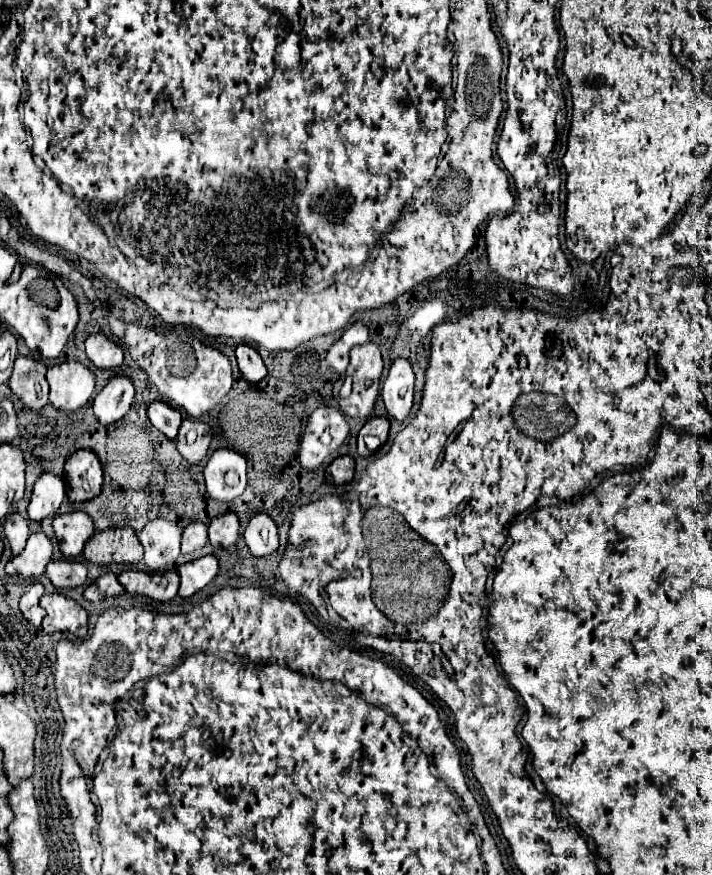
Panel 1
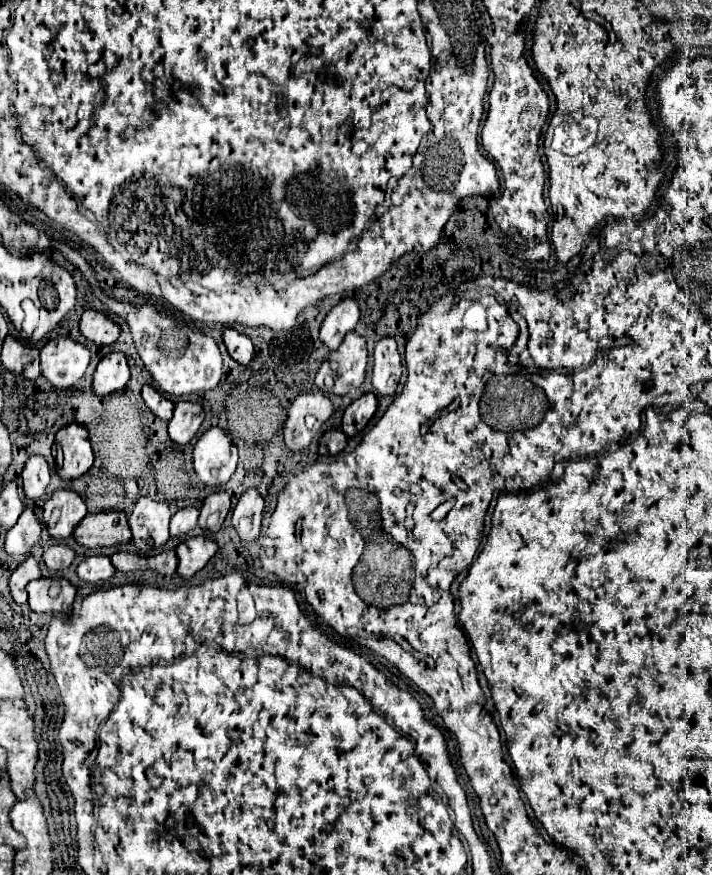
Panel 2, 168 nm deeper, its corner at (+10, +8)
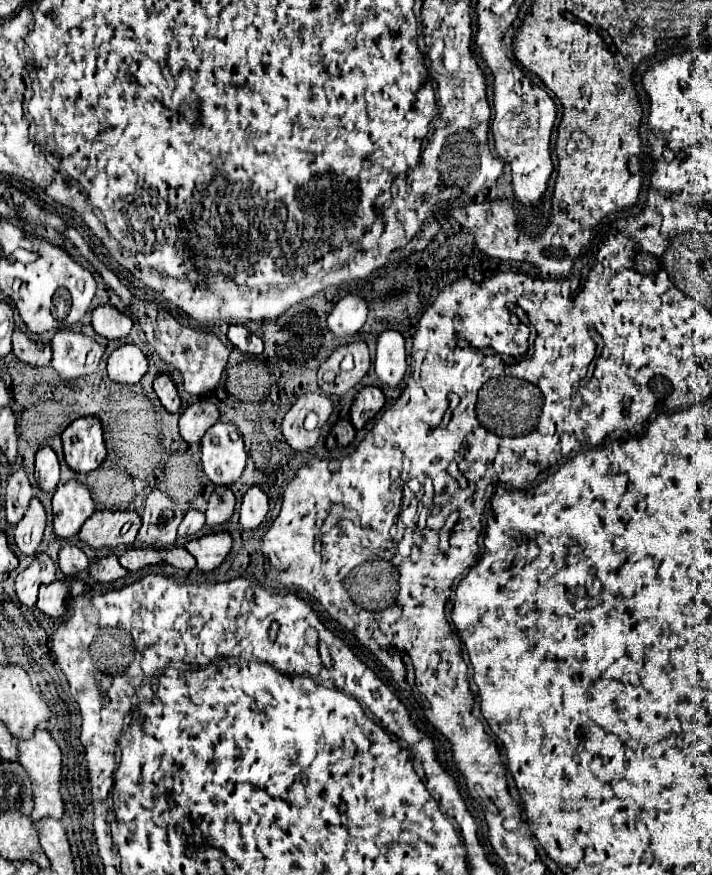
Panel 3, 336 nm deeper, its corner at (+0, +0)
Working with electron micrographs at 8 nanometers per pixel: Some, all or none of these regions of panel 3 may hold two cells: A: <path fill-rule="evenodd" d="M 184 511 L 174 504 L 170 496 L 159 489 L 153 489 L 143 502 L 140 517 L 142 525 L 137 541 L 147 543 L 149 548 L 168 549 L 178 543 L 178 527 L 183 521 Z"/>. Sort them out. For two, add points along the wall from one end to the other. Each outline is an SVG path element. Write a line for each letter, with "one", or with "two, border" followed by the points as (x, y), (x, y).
A: one

